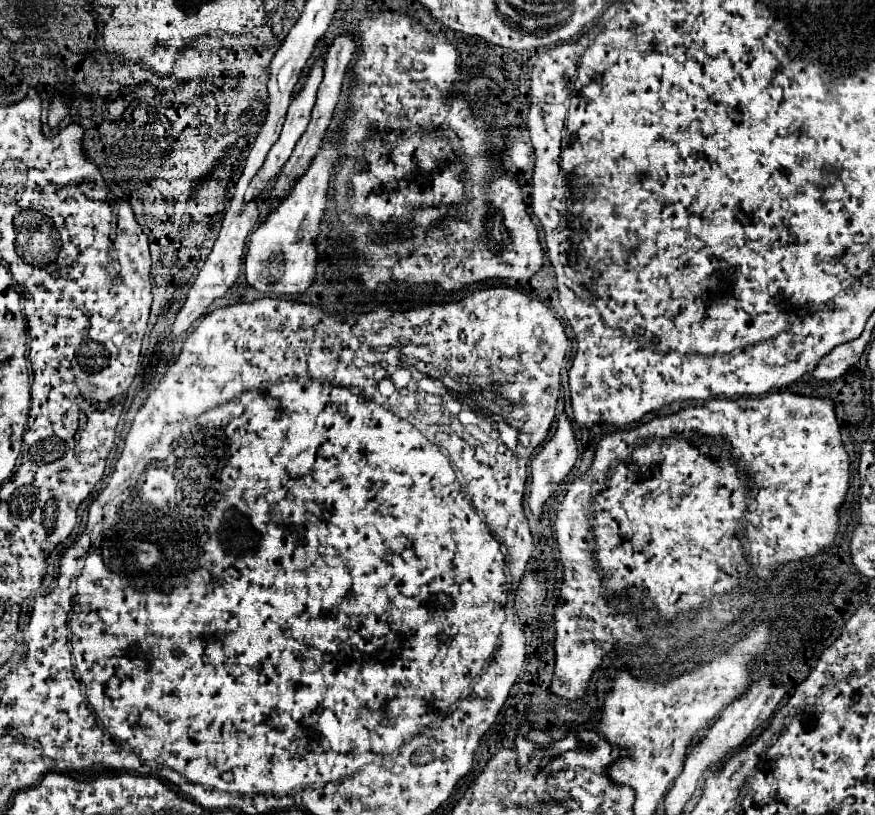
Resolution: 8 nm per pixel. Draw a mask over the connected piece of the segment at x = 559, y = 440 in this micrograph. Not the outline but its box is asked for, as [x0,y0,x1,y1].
[529,411,577,517]

